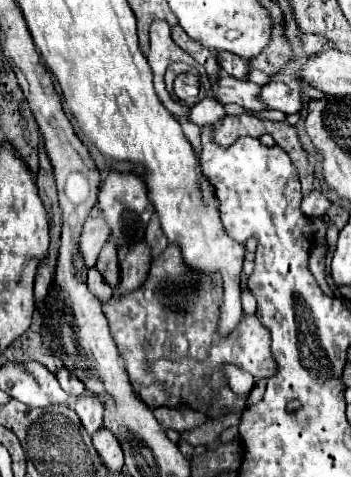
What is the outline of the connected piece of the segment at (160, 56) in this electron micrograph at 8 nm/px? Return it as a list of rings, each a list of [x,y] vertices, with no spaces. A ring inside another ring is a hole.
[[[154,20],[150,26],[150,52],[148,52],[148,64],[154,72],[154,88],[162,104],[168,102],[168,92],[164,86],[164,72],[172,62],[188,62],[199,72],[202,87],[207,91],[211,88],[211,81],[202,64],[198,64],[190,54],[186,54],[170,36],[170,26],[164,20]]]

